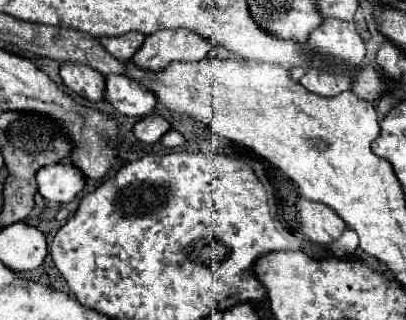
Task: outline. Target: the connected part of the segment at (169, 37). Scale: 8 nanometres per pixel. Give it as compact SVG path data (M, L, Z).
M157 31L145 37L145 43L131 57L131 63L143 71L157 73L175 61L201 61L209 49L207 39L193 31Z

